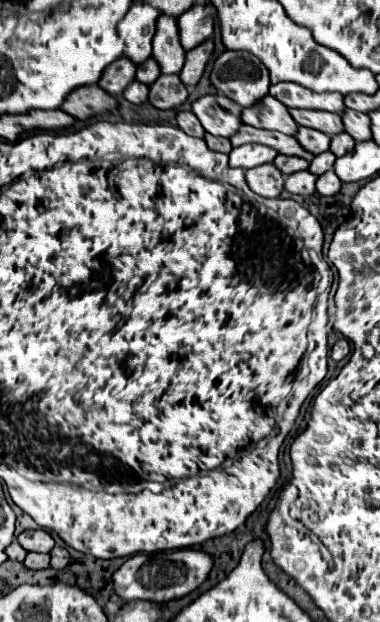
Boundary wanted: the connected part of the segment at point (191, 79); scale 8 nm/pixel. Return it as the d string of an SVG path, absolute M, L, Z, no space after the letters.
M206 40L200 46L196 46L194 50L186 52L186 64L180 72L180 78L186 86L196 86L206 70L206 64L210 60L210 56L214 54L214 40Z

